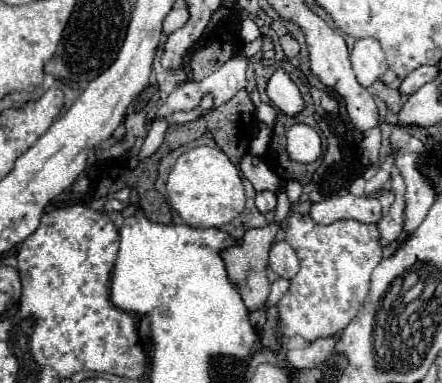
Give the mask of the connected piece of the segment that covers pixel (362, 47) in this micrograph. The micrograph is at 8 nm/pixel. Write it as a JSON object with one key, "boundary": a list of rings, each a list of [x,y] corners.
{"boundary":[[[360,38],[350,52],[350,62],[358,82],[364,88],[374,84],[388,70],[384,52],[376,38]]]}

